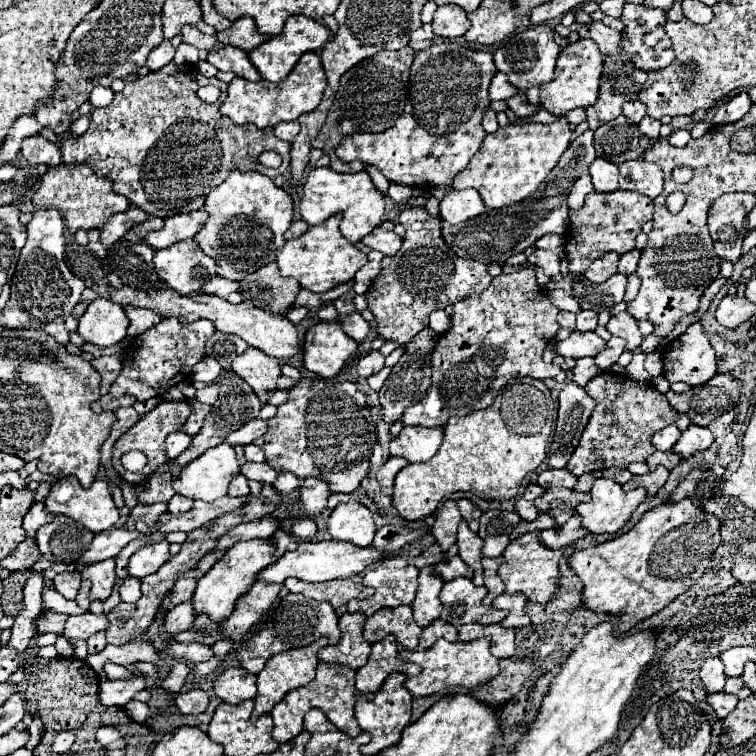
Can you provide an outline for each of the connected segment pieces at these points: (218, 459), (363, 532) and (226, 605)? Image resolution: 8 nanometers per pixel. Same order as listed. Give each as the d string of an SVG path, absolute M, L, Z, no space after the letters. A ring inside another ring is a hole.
M220 443L182 469L180 477L174 481L174 491L190 499L216 501L226 495L232 477L238 473L240 465L234 447Z
M358 501L340 503L328 519L328 533L338 541L352 541L354 545L368 547L376 533L372 511Z
M264 539L238 541L236 545L232 545L232 547L224 553L224 557L218 559L218 561L214 563L214 567L212 567L204 577L200 577L198 587L196 587L196 591L194 591L194 597L192 597L196 615L198 615L198 613L206 613L206 615L210 615L214 621L226 619L226 617L232 613L232 609L234 609L238 597L242 597L242 595L250 589L250 585L256 581L256 573L262 571L262 569L264 569L266 565L270 565L272 561L276 561L274 551L276 551L276 549L274 549L274 543L264 541Z

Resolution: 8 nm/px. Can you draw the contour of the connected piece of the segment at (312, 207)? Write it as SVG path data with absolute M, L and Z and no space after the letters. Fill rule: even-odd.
M316 167L310 171L300 201L300 215L308 225L324 223L328 217L342 213L342 235L350 243L358 243L364 235L368 235L374 227L382 223L384 217L384 195L372 185L370 175L366 171L360 173L336 173L330 167Z

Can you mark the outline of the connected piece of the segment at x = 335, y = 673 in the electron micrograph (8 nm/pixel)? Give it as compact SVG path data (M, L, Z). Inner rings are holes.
M318 663L316 667L316 677L314 681L310 681L308 685L296 689L296 691L290 691L286 693L286 697L272 709L272 719L274 719L274 729L272 729L272 737L278 741L278 743L286 743L286 741L292 741L304 727L302 727L302 721L304 721L304 715L318 707L324 711L324 715L328 717L328 721L344 731L346 735L350 737L356 737L360 733L360 727L354 719L354 703L364 697L362 693L358 695L356 687L354 687L354 669L346 667L346 665L332 665L332 663Z

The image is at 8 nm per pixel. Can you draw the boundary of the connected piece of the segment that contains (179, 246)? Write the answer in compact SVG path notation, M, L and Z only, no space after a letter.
M184 239L168 249L156 251L154 265L160 279L180 295L200 291L204 283L216 277L216 263L194 243L194 239Z

